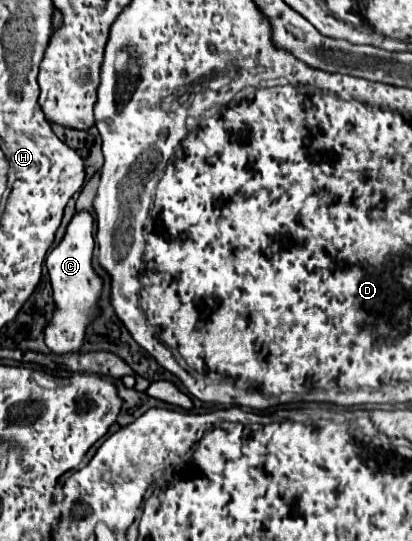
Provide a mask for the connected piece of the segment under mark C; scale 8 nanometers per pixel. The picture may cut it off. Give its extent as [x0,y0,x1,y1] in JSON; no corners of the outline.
[46,212,102,354]

